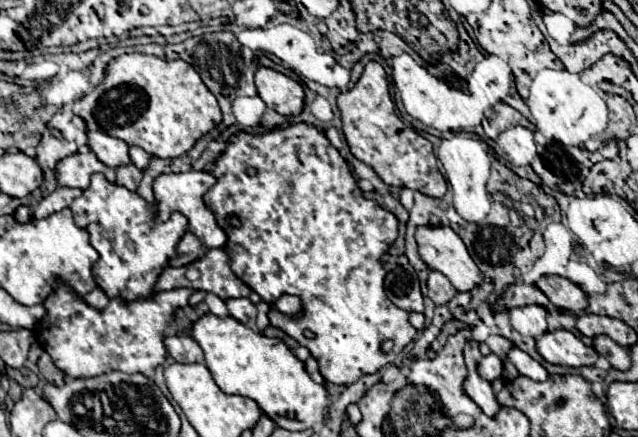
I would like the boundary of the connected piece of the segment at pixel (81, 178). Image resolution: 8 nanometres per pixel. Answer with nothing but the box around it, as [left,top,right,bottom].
[57,153,115,189]

